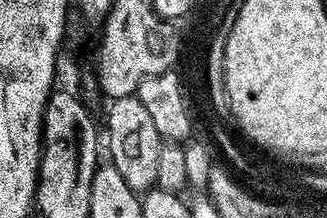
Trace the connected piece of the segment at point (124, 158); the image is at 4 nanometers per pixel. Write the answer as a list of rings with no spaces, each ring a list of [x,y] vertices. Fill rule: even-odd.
[[[137,94],[129,95],[128,97],[124,97],[123,99],[113,100],[109,104],[110,108],[106,111],[106,133],[104,129],[104,135],[110,138],[110,159],[109,162],[119,171],[120,177],[124,177],[124,181],[128,184],[128,189],[132,189],[133,191],[137,191],[139,193],[145,193],[151,188],[155,186],[157,181],[157,170],[159,168],[159,160],[160,160],[160,149],[161,145],[164,142],[160,137],[160,133],[156,133],[156,125],[152,121],[152,116],[148,114],[148,109],[144,109],[144,105],[139,101]]]

